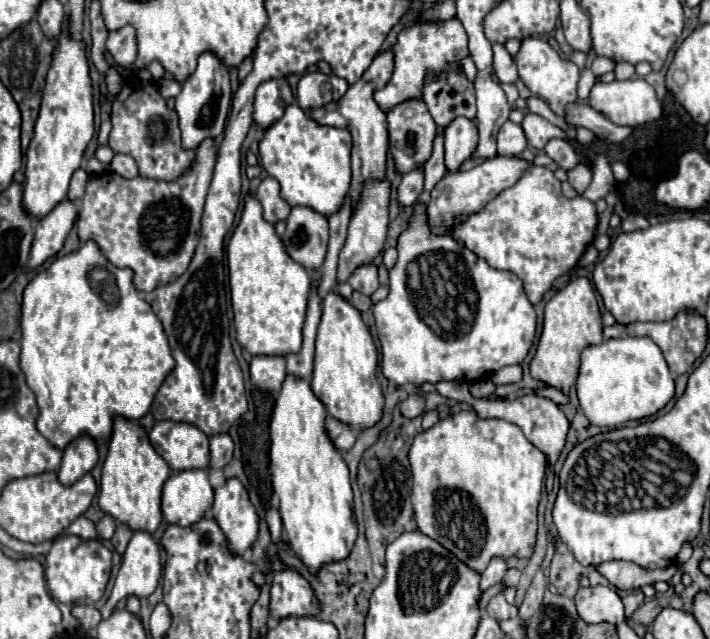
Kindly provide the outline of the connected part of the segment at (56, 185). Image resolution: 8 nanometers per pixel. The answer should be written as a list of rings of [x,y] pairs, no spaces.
[[[63,26],[63,34],[53,54],[53,62],[43,88],[43,100],[35,122],[33,138],[27,148],[23,208],[33,218],[47,216],[61,200],[65,200],[73,172],[81,166],[83,152],[95,134],[91,78],[85,58],[83,40],[73,40]]]

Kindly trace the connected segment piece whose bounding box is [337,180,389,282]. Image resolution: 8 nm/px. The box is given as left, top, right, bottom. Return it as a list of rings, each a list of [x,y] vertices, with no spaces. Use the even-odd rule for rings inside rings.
[[[385,180],[367,182],[363,190],[363,198],[355,208],[355,214],[351,216],[347,242],[339,254],[337,282],[347,282],[351,278],[351,272],[355,272],[355,268],[363,264],[371,264],[383,252],[383,244],[387,238],[387,224],[389,224],[389,184]]]

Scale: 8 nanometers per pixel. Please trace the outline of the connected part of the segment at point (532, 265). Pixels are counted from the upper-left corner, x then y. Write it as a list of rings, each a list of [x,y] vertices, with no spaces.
[[[529,166],[523,176],[507,190],[503,190],[495,200],[487,204],[487,208],[479,214],[471,214],[465,224],[453,230],[453,238],[465,242],[469,250],[473,250],[479,258],[483,258],[489,266],[497,270],[513,272],[527,292],[531,304],[537,304],[543,294],[551,288],[553,280],[573,270],[587,244],[593,240],[593,232],[597,228],[597,212],[595,204],[583,196],[575,196],[573,200],[561,196],[561,184],[555,174],[545,166]]]

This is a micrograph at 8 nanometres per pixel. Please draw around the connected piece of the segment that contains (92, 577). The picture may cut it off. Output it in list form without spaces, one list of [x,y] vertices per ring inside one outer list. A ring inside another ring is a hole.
[[[63,536],[53,542],[47,562],[45,562],[45,580],[51,596],[65,604],[75,602],[97,602],[111,574],[111,552],[101,544],[101,540],[83,540],[79,536]]]

